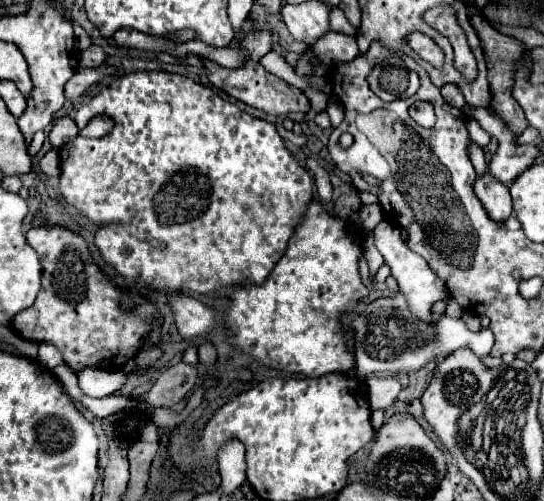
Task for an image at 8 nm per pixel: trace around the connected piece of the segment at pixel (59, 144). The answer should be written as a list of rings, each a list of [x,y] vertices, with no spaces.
[[[59,118],[53,122],[53,128],[51,128],[51,134],[49,134],[49,140],[53,144],[55,150],[63,148],[67,142],[71,142],[75,136],[79,134],[79,128],[77,124],[71,120],[71,118]]]

